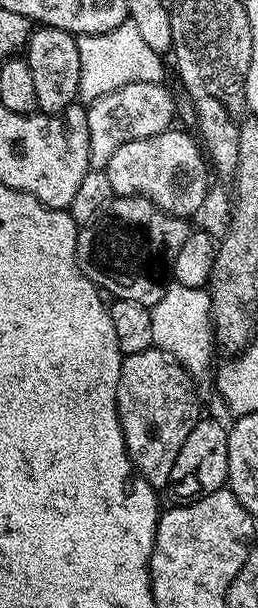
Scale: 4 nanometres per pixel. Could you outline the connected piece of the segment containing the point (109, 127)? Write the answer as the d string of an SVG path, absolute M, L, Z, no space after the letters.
M157 82L129 83L118 87L106 95L99 95L90 108L85 108L90 134L90 165L94 169L104 169L120 145L128 141L143 139L167 130L175 122L174 95L164 88L157 87Z

